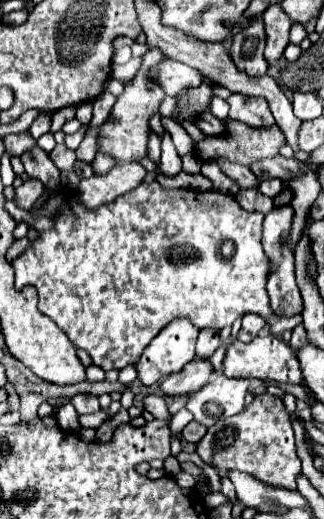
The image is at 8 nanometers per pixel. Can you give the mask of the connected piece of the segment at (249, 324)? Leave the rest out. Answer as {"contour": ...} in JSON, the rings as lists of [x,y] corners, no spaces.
{"contour":[[[247,315],[247,317],[243,317],[243,325],[241,325],[241,331],[239,331],[237,339],[243,341],[243,343],[247,343],[247,341],[251,341],[253,337],[257,337],[259,331],[261,331],[265,325],[267,325],[267,323],[265,323],[263,317],[259,317],[259,315]]]}

